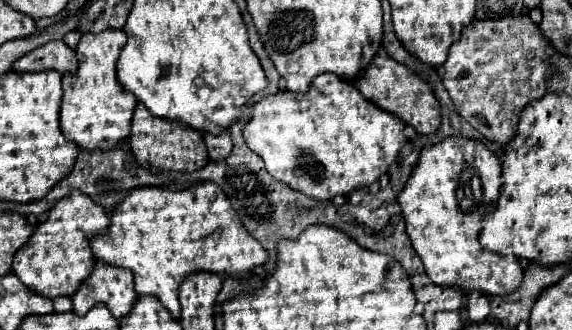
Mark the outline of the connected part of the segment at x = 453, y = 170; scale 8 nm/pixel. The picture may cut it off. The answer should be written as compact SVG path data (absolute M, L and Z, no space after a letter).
M454 136L422 150L398 202L412 246L434 284L484 296L502 296L518 290L524 274L520 262L514 256L486 254L478 242L486 218L494 212L500 188L500 158L478 140Z

